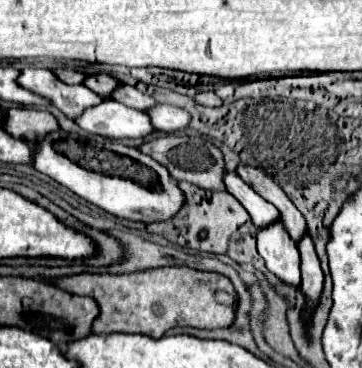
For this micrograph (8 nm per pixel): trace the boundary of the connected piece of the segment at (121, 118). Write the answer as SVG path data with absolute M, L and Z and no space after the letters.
M104 100L94 108L86 108L86 112L74 118L74 122L82 130L104 138L144 138L154 130L146 112L114 100Z

